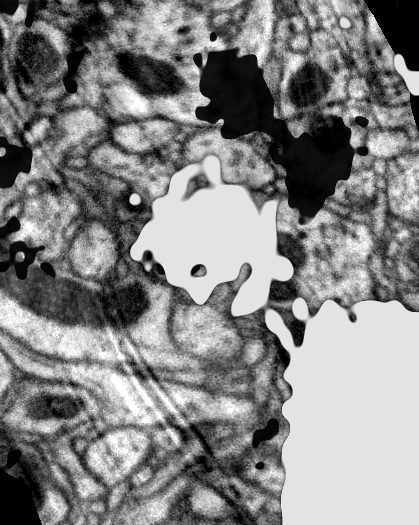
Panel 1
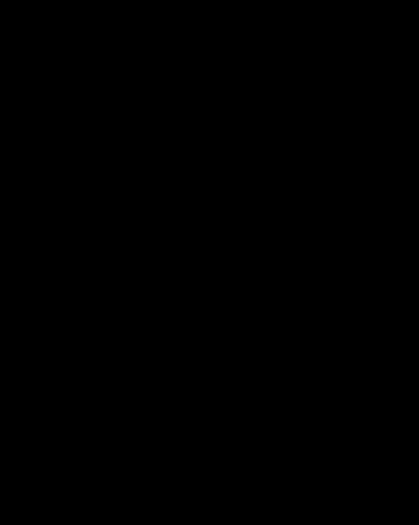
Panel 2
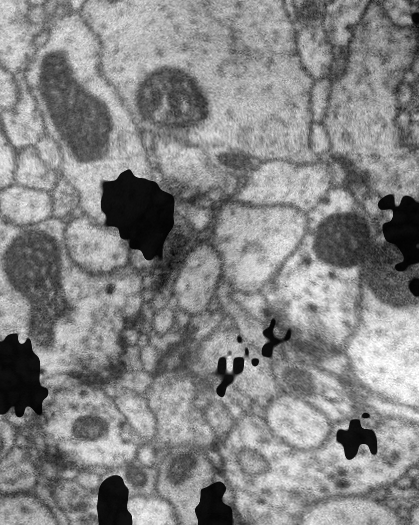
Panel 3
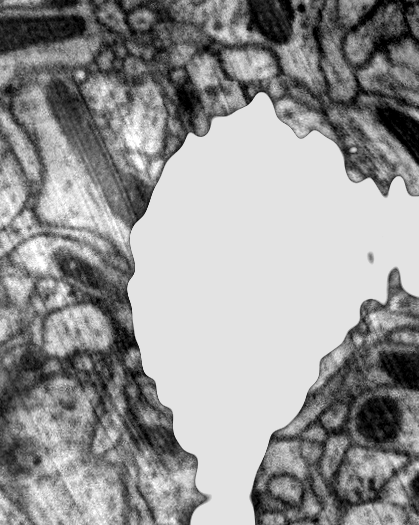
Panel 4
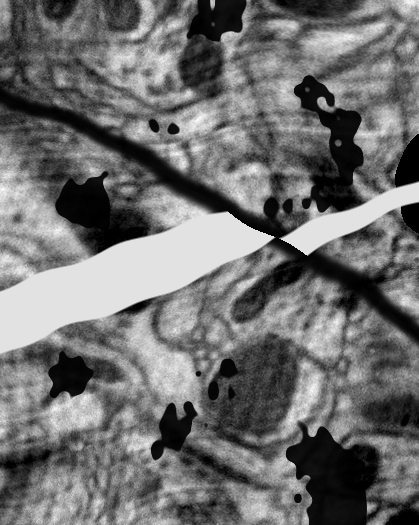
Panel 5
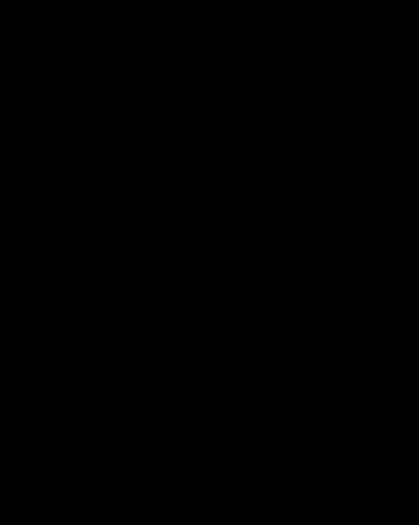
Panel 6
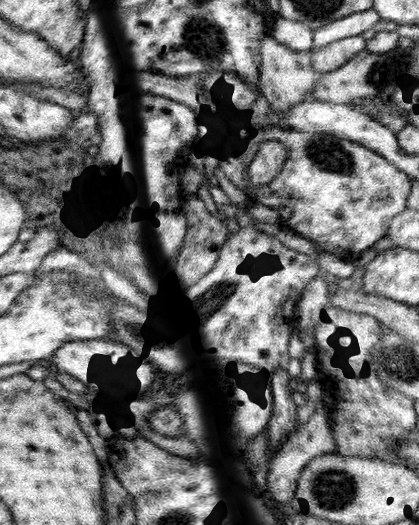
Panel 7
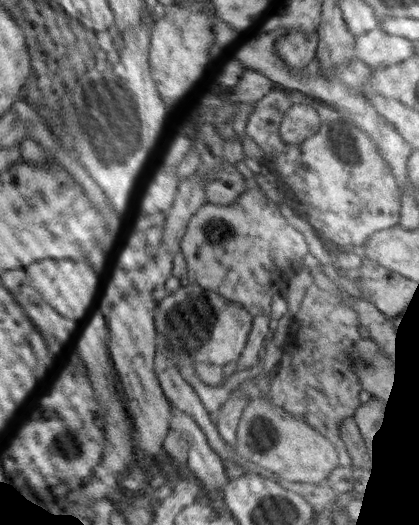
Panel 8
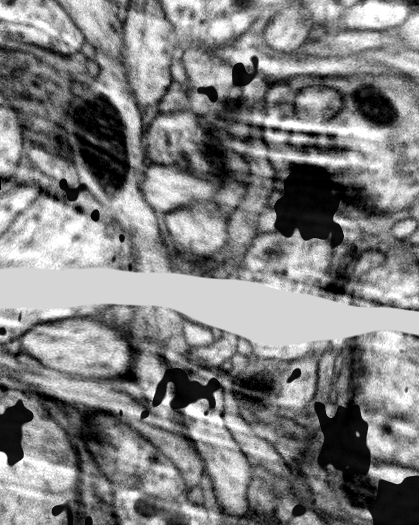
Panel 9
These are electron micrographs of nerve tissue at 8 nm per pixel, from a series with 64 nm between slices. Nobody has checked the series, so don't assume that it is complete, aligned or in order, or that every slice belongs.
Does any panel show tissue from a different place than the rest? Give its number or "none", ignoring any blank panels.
3

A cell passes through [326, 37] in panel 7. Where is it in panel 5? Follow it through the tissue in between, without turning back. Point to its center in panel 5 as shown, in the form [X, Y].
[333, 46]

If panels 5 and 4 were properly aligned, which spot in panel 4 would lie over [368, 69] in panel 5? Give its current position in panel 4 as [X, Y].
[382, 17]

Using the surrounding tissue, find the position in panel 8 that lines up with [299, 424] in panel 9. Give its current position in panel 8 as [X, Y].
[226, 372]

